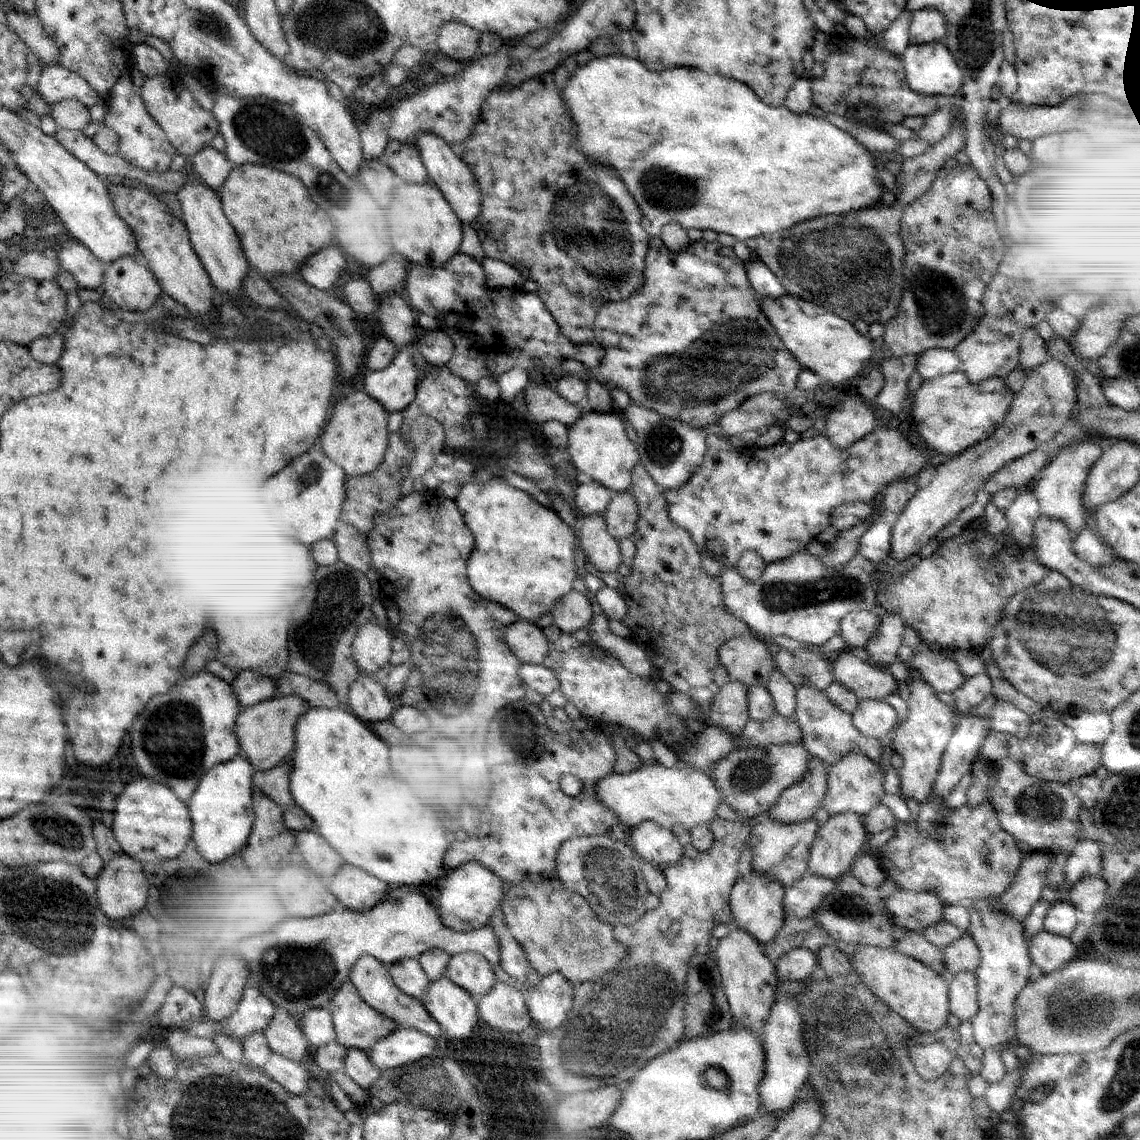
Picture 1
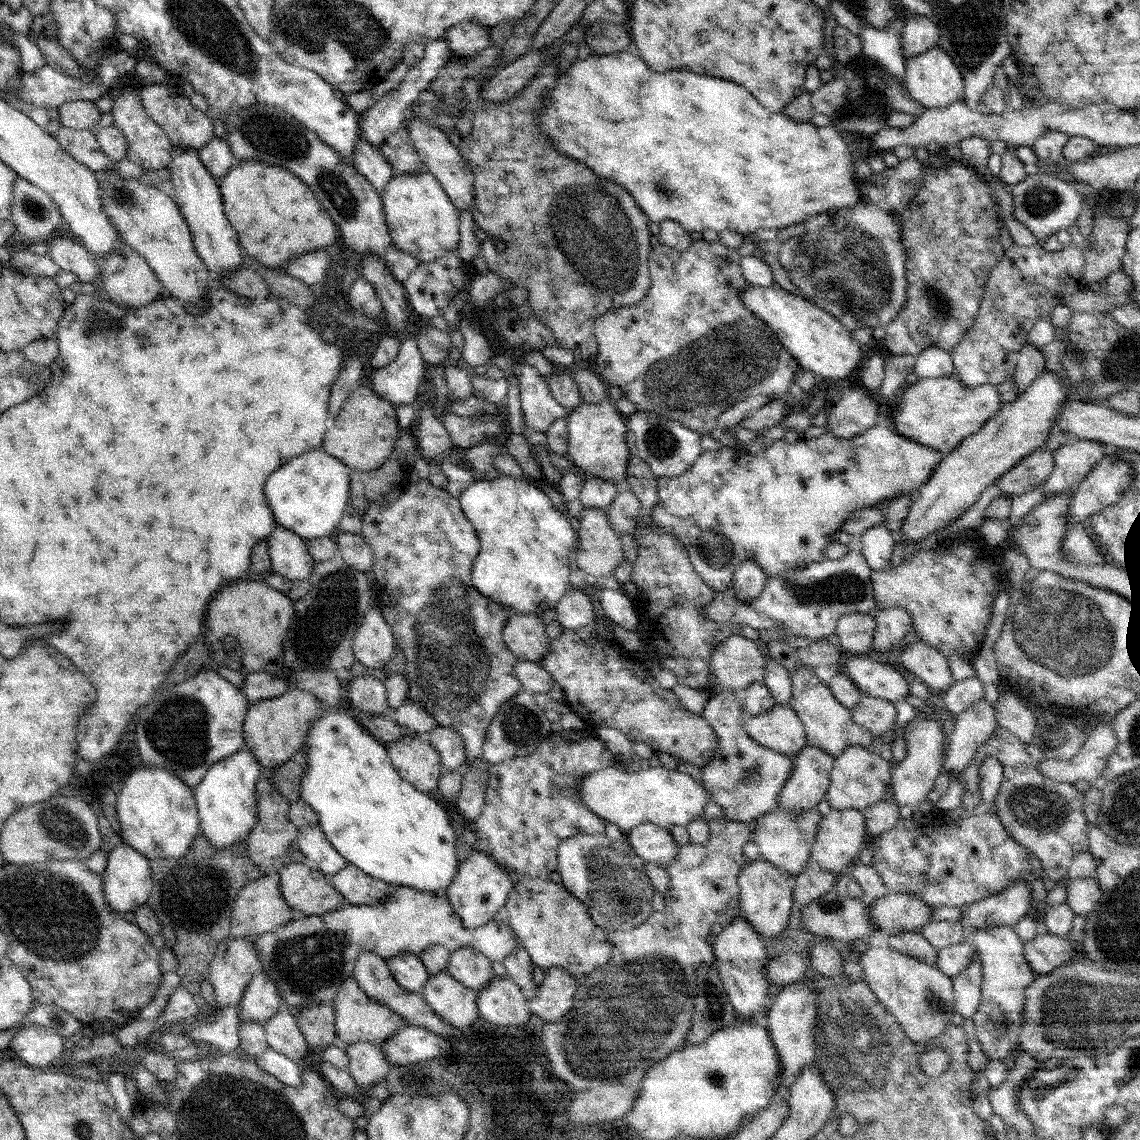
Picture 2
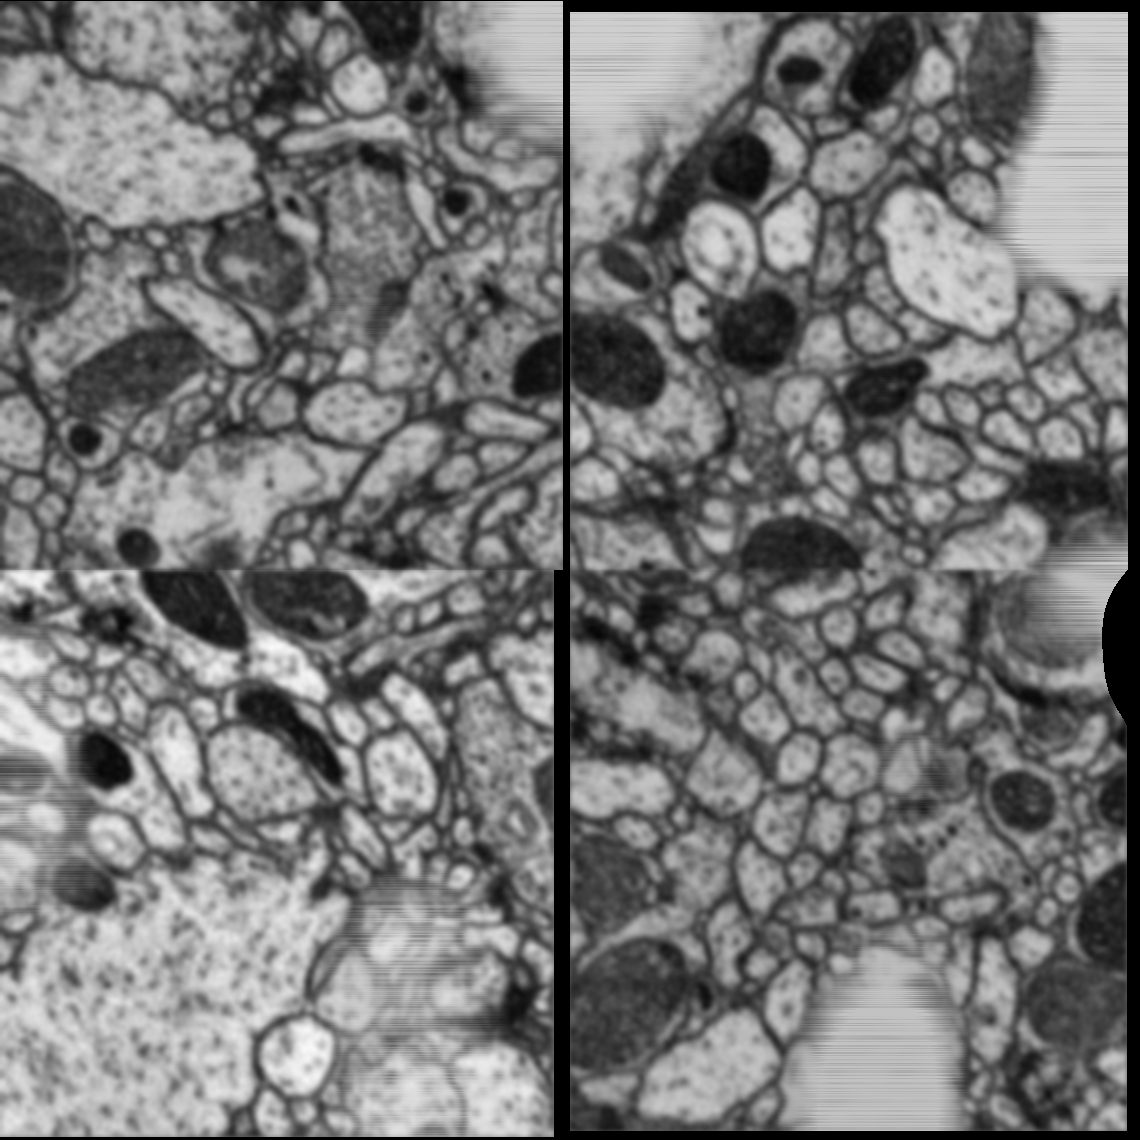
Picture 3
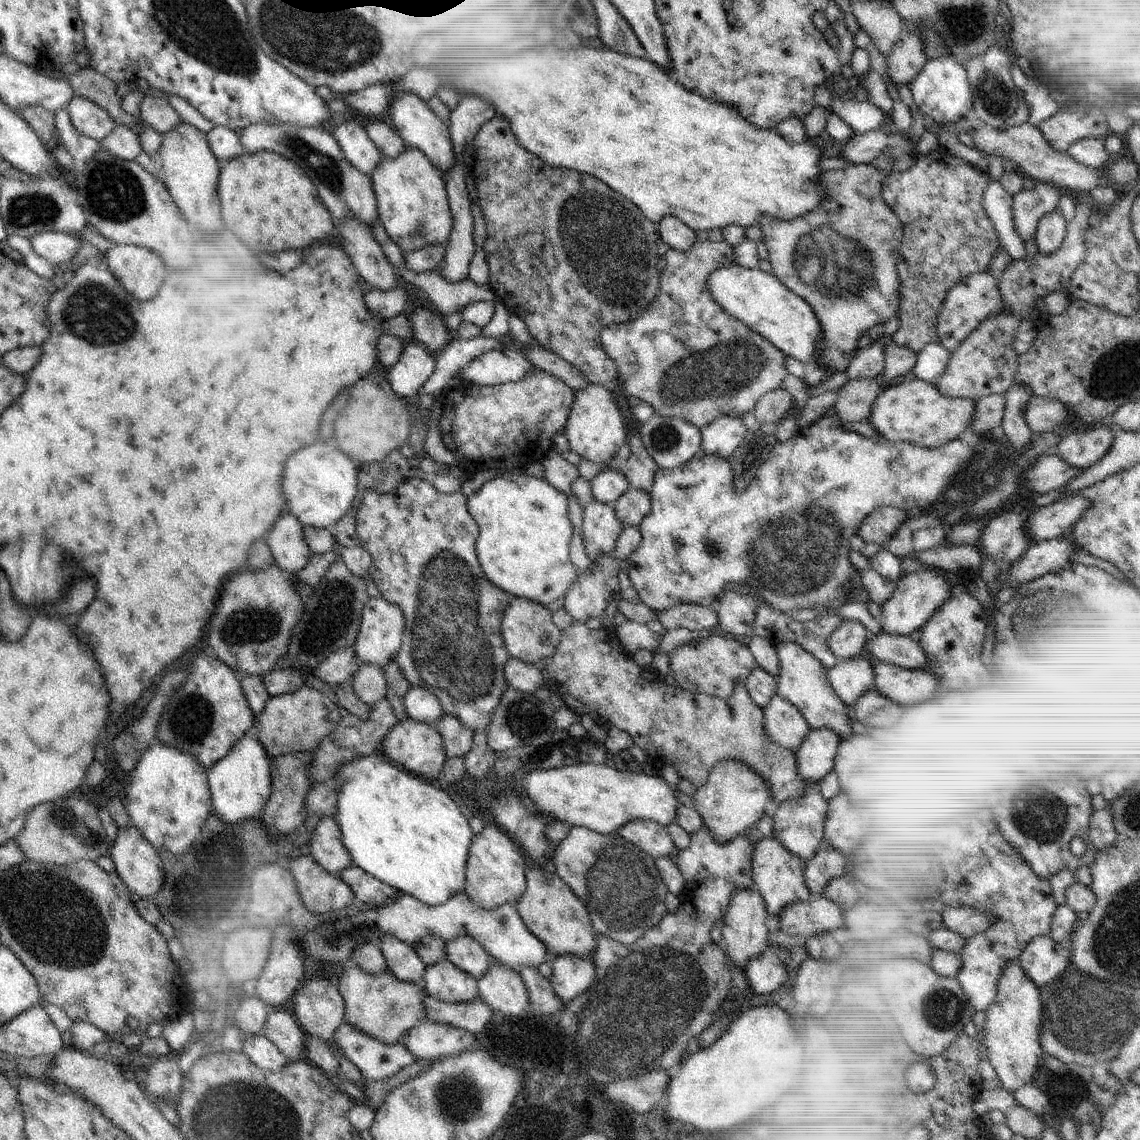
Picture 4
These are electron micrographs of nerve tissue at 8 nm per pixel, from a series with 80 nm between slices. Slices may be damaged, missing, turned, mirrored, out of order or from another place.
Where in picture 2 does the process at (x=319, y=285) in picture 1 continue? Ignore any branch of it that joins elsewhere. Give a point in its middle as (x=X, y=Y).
(x=313, y=269)

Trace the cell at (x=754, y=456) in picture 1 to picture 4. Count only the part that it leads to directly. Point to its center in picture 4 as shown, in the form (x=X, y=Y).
(x=789, y=536)

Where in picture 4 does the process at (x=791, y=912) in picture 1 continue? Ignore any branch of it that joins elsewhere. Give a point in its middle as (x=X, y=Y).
(x=829, y=863)

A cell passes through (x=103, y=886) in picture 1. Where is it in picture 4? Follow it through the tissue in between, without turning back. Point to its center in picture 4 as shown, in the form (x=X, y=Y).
(x=138, y=863)

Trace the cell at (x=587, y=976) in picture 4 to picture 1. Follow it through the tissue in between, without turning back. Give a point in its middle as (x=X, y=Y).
(x=549, y=1002)

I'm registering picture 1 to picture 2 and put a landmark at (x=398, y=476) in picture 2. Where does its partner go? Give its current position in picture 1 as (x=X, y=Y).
(x=398, y=476)

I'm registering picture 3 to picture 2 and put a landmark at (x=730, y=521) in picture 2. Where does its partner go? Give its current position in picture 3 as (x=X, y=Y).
(x=152, y=521)

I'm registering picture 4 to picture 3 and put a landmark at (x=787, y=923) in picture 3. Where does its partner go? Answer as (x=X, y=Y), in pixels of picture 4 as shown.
(x=800, y=932)

